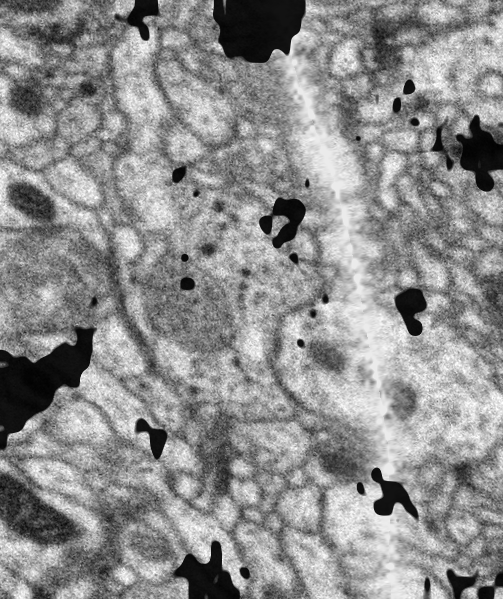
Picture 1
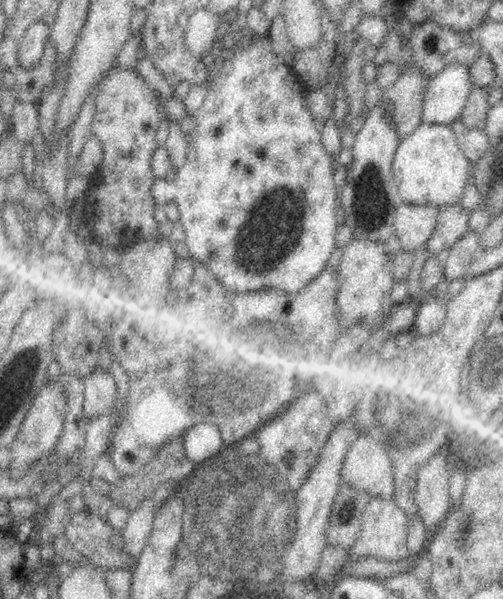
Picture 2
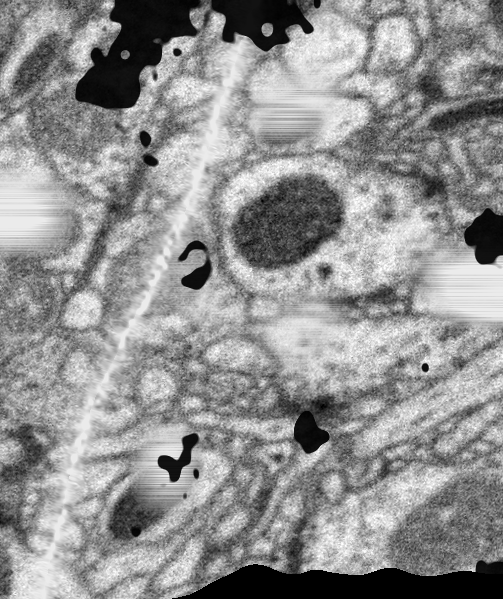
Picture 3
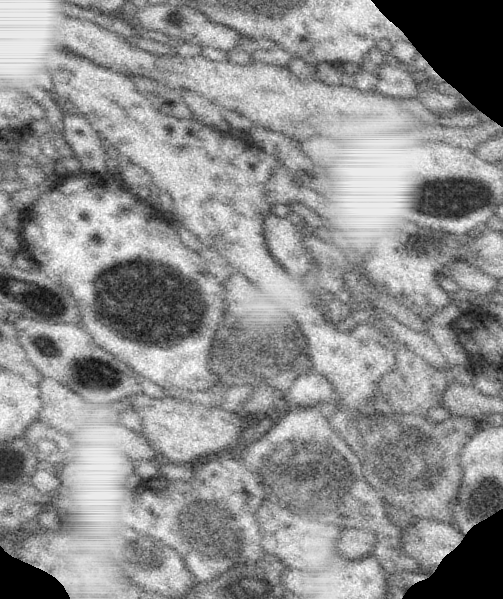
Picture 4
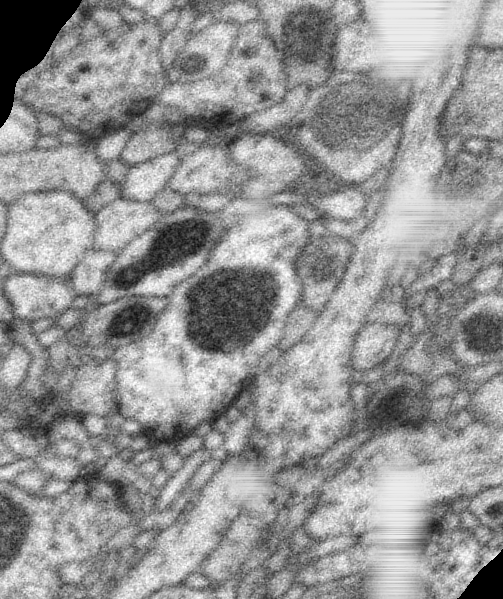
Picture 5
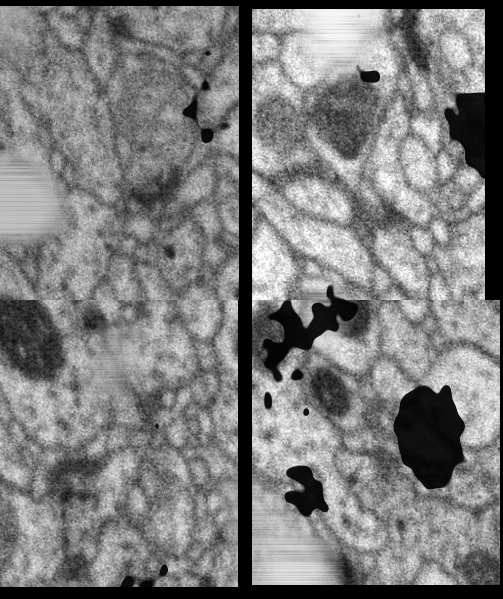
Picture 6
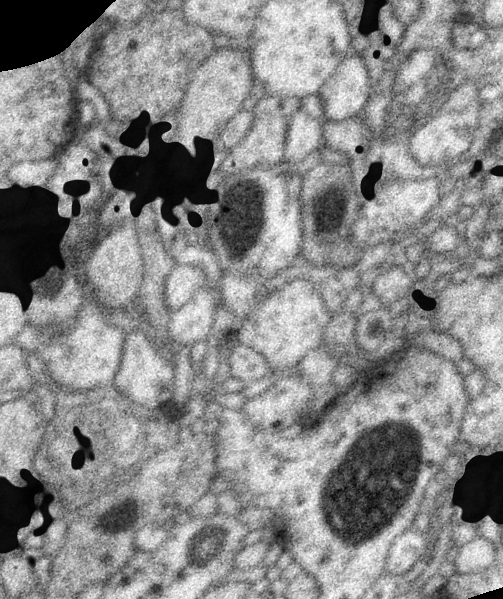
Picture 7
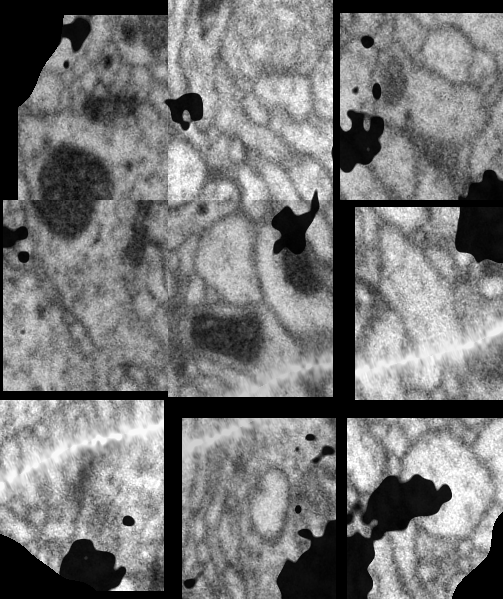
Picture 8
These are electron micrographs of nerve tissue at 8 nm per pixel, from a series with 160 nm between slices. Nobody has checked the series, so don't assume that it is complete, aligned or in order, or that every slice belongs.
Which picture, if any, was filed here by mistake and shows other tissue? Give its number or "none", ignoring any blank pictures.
none

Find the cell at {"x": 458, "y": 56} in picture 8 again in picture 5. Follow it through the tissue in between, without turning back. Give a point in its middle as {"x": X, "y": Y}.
{"x": 358, "y": 46}

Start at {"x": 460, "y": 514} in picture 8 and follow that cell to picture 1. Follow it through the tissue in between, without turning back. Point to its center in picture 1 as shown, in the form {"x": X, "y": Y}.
{"x": 357, "y": 519}

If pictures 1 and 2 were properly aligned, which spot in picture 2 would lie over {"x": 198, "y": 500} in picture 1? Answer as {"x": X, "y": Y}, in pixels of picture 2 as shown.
{"x": 444, "y": 322}

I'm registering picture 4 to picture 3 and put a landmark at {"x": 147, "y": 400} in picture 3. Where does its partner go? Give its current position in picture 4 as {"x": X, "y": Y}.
{"x": 368, "y": 274}

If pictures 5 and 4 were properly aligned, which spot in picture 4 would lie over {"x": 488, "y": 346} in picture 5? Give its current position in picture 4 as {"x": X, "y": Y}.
{"x": 408, "y": 228}

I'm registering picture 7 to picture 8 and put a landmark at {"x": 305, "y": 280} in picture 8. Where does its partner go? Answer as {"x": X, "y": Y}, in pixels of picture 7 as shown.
{"x": 253, "y": 242}

